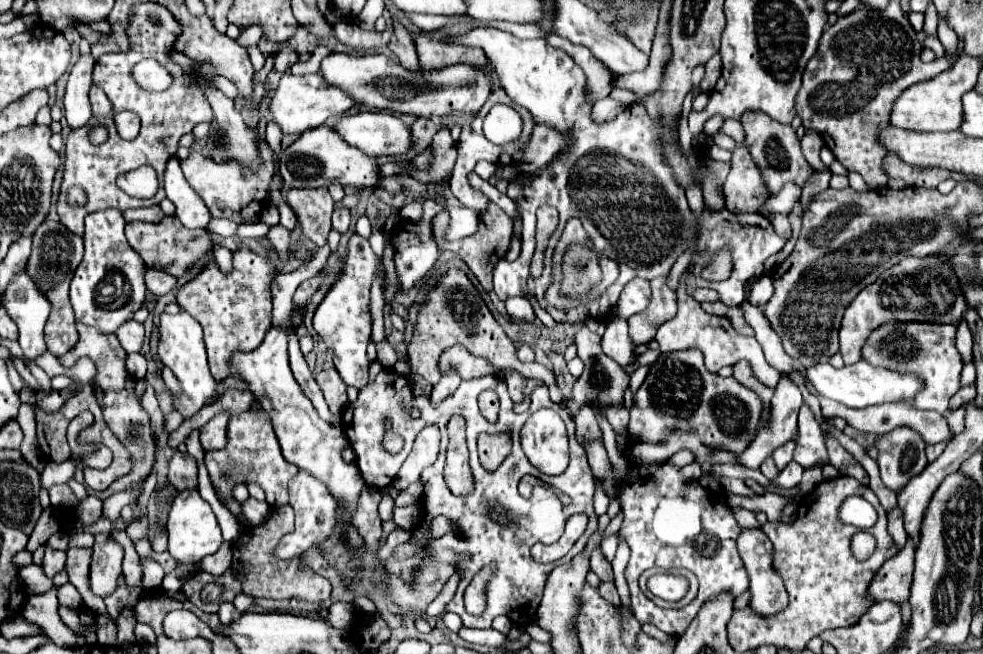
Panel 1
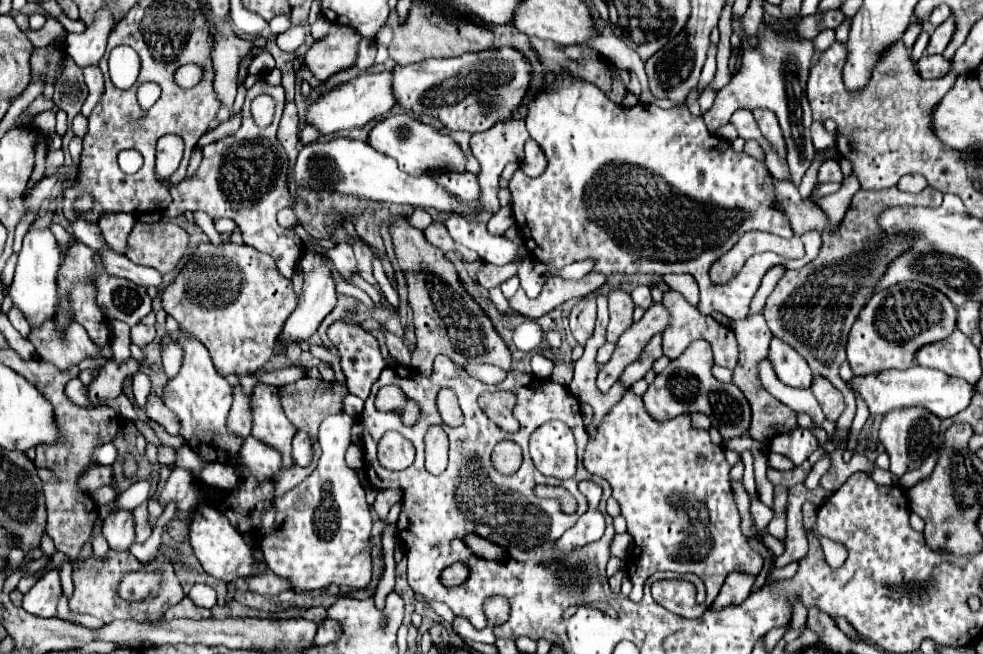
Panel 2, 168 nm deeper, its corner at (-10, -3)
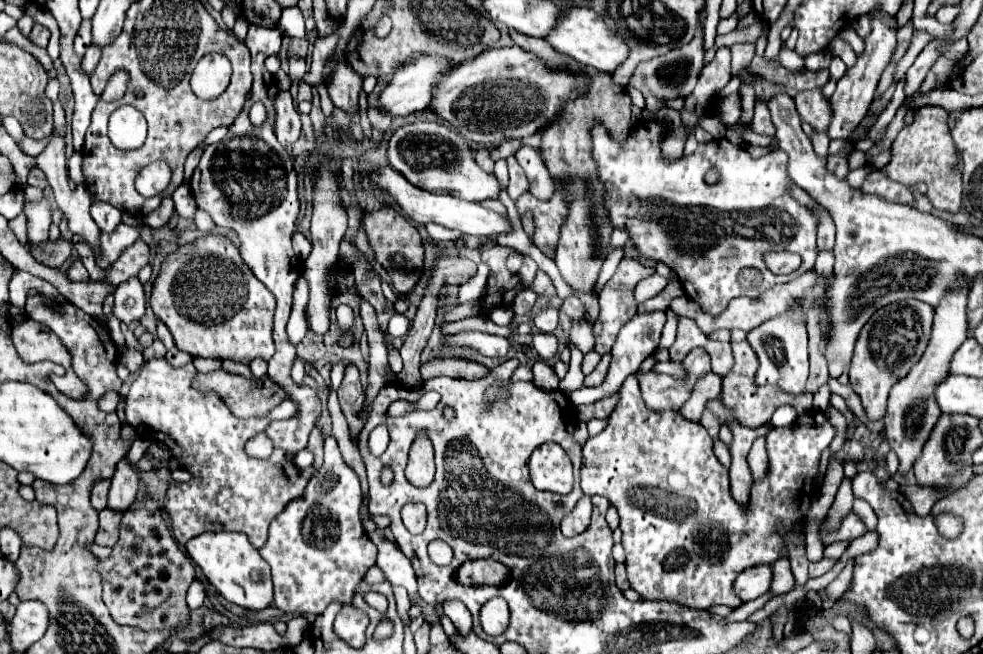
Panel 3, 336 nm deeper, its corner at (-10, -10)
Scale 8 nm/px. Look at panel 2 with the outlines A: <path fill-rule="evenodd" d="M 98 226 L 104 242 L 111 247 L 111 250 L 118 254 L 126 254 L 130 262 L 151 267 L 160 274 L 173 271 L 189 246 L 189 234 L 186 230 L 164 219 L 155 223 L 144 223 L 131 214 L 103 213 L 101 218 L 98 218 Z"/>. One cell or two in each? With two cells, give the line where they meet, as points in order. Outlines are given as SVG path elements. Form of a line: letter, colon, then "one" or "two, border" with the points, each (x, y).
A: two, border (138, 219), (133, 224), (126, 240), (125, 253)

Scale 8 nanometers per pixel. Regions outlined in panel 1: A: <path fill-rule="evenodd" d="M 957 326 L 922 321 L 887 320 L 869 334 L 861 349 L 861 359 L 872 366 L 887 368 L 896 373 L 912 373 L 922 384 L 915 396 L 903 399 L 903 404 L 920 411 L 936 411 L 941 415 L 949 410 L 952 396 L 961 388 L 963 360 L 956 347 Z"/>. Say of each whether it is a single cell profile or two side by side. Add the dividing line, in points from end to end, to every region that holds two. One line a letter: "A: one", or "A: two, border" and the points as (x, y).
A: one

